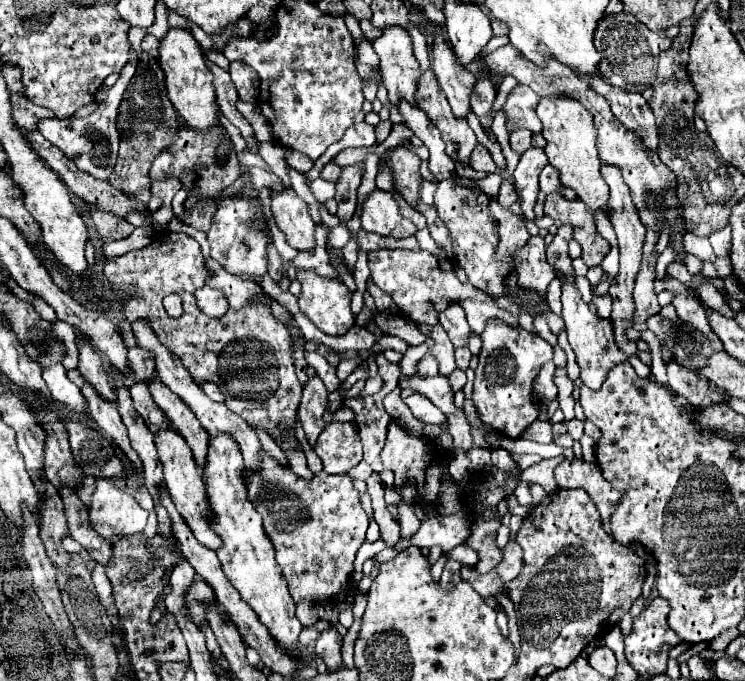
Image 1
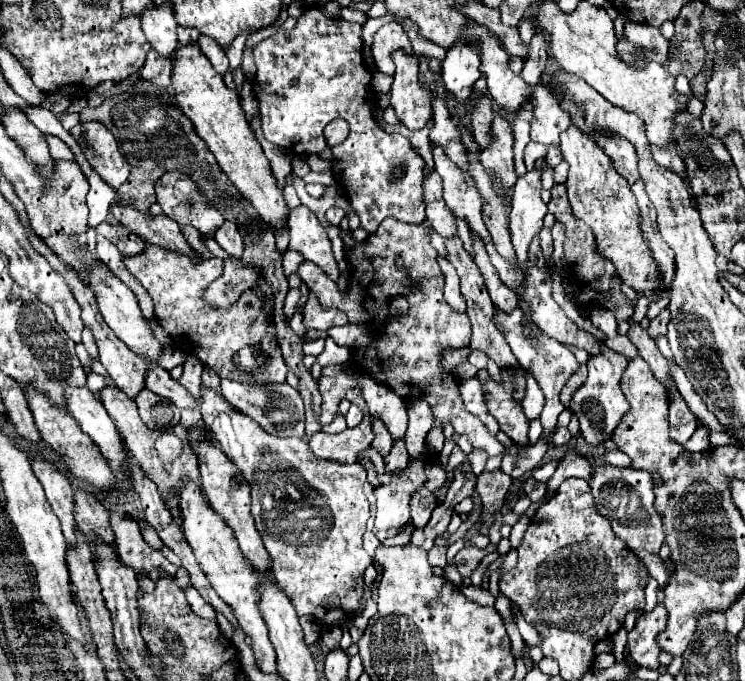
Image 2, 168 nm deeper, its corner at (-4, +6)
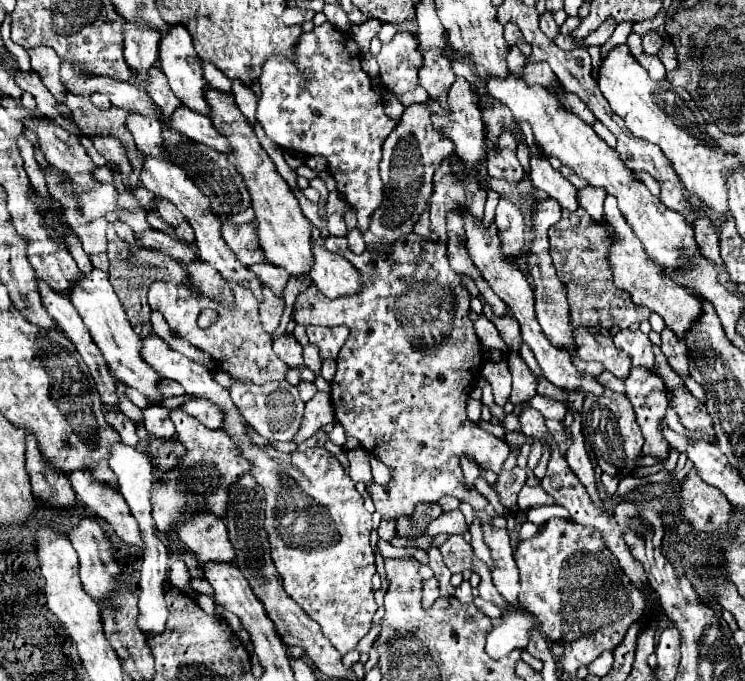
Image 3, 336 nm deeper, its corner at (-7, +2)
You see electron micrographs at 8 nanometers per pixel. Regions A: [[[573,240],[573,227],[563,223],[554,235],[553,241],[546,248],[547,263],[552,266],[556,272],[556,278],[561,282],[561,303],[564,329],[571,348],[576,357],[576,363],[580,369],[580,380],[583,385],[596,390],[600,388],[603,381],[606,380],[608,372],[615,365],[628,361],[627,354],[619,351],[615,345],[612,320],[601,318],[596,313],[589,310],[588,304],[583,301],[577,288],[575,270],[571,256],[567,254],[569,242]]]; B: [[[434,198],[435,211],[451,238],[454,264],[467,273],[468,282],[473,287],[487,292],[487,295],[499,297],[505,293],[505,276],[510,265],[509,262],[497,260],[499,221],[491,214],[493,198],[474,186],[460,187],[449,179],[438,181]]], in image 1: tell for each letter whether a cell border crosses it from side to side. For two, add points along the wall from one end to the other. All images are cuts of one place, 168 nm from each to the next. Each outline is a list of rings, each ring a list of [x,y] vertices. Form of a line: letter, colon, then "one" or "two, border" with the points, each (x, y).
A: one
B: one

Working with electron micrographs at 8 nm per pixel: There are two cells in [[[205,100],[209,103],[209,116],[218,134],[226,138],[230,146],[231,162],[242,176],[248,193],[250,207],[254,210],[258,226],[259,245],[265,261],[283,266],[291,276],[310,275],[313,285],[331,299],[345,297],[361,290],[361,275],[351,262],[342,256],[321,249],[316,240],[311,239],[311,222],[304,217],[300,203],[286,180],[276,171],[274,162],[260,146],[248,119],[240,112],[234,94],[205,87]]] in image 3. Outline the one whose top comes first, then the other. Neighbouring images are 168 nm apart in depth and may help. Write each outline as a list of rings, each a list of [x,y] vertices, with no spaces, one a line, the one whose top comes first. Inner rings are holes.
[[[205,87],[205,100],[209,103],[207,116],[218,134],[229,143],[228,155],[250,193],[250,207],[254,210],[256,218],[254,222],[258,226],[259,245],[265,255],[265,261],[283,266],[291,276],[309,275],[313,266],[311,222],[304,217],[295,193],[276,171],[276,166],[266,154],[266,150],[260,146],[253,125],[250,125],[248,119],[238,109],[234,94]]]
[[[311,239],[313,246],[313,266],[309,275],[313,285],[331,299],[345,297],[361,290],[361,275],[351,262],[342,256],[321,249],[316,240]]]

